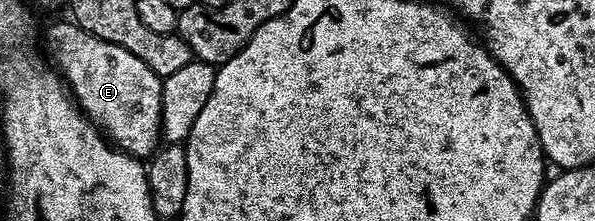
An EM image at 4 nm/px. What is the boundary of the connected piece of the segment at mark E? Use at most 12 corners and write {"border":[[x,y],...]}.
{"border":[[67,20],[47,52],[120,152],[154,156],[163,77]]}

